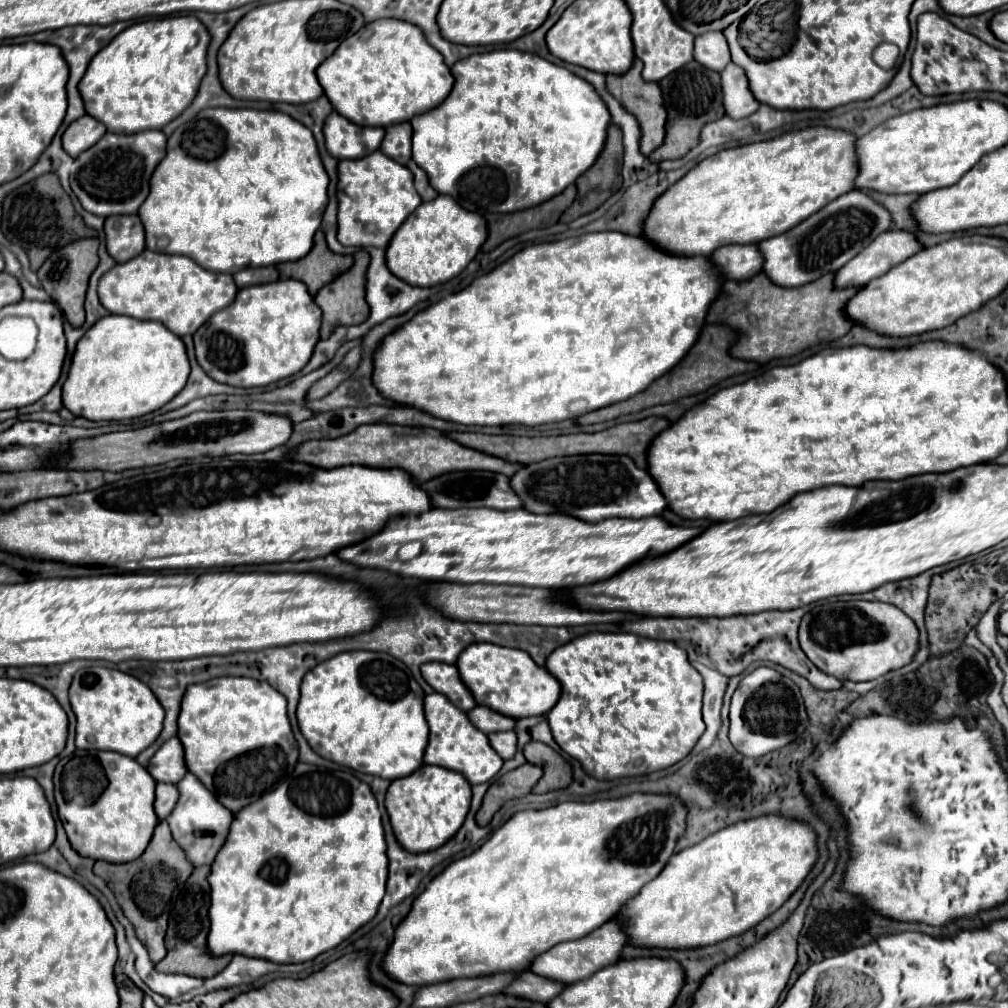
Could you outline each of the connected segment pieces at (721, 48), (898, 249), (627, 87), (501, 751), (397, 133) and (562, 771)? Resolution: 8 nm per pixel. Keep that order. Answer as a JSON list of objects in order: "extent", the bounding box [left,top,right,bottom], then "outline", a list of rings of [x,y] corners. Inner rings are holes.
[{"extent":[694,31,730,73],"outline":[[[718,31],[698,35],[694,41],[694,59],[702,63],[702,67],[720,73],[730,63],[730,51],[728,51],[726,37]]]},{"extent":[834,231,922,289],"outline":[[[886,231],[870,243],[870,247],[864,247],[862,253],[858,253],[842,271],[836,271],[834,275],[834,287],[846,289],[846,287],[864,287],[876,277],[882,277],[892,267],[900,265],[914,253],[918,253],[922,245],[914,239],[914,235],[906,231]]]},{"extent":[606,59,666,155],"outline":[[[636,59],[632,69],[624,75],[606,75],[606,87],[608,91],[614,95],[614,99],[618,99],[618,103],[622,103],[622,107],[636,117],[638,125],[640,125],[640,149],[642,155],[650,155],[656,147],[662,145],[664,141],[664,121],[666,121],[666,109],[664,109],[664,101],[662,101],[662,91],[658,87],[658,83],[648,83],[642,79],[640,75],[642,71],[642,63]]]},{"extent":[488,731,516,759],"outline":[[[504,731],[504,733],[490,733],[488,735],[490,745],[502,759],[512,759],[516,753],[516,733]]]},{"extent":[380,123,412,165],"outline":[[[396,123],[394,127],[384,129],[386,135],[382,139],[380,151],[390,159],[406,165],[412,157],[412,127],[410,123]]]},{"extent":[524,741,572,793],"outline":[[[530,741],[524,747],[524,757],[528,763],[544,769],[540,783],[532,789],[534,793],[548,793],[554,789],[564,789],[572,783],[570,763],[560,753],[556,753],[552,747],[538,743],[538,741]]]}]

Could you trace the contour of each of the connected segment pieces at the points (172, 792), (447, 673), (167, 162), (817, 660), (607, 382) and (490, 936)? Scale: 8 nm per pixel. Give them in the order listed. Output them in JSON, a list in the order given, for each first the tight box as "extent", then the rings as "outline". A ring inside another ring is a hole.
[{"extent":[154,783,178,821],"outline":[[[158,783],[156,785],[156,801],[154,801],[154,811],[156,811],[156,817],[160,821],[164,821],[170,811],[174,809],[178,801],[178,789],[176,785],[170,785],[170,783]]]},{"extent":[422,663,476,711],"outline":[[[424,663],[422,677],[434,691],[446,695],[450,699],[450,703],[454,703],[454,707],[458,707],[462,711],[470,711],[476,705],[474,697],[470,695],[470,691],[466,689],[466,685],[460,679],[456,665]]]},{"extent":[138,107,328,273],"outline":[[[216,107],[216,109],[204,109],[200,111],[192,121],[180,125],[168,139],[166,145],[166,157],[158,163],[154,169],[154,175],[150,179],[150,193],[142,207],[138,209],[138,217],[142,219],[144,233],[146,233],[146,249],[156,253],[180,253],[194,259],[198,265],[202,265],[208,271],[218,273],[236,273],[244,267],[262,267],[262,265],[274,265],[282,261],[296,261],[302,259],[312,249],[312,237],[316,229],[320,227],[322,213],[328,205],[328,175],[324,171],[324,165],[320,161],[314,135],[310,135],[308,127],[298,123],[286,113],[278,111],[260,111],[260,109],[228,109],[228,107]]]},{"extent":[800,601,918,681],"outline":[[[822,601],[800,623],[800,647],[824,673],[840,681],[872,681],[908,665],[918,651],[918,629],[898,607],[878,601]]]},{"extent":[374,231,722,425],"outline":[[[616,231],[586,233],[564,241],[530,245],[490,273],[476,277],[466,289],[452,293],[438,303],[432,303],[424,311],[418,311],[406,325],[398,327],[394,335],[386,335],[386,339],[382,339],[382,347],[374,351],[374,387],[378,387],[386,399],[394,399],[396,405],[414,407],[432,417],[460,425],[542,425],[562,419],[576,419],[600,407],[630,399],[644,391],[654,379],[668,373],[698,339],[708,307],[718,295],[720,285],[722,279],[718,277],[716,269],[710,267],[708,257],[676,257],[650,247],[644,237],[632,237]]]},{"extent":[380,793,686,987],"outline":[[[632,793],[628,797],[620,797],[620,799],[600,799],[600,801],[590,801],[590,803],[560,803],[556,807],[548,807],[548,809],[526,809],[526,811],[518,811],[516,815],[512,815],[500,829],[496,829],[492,833],[492,837],[474,853],[452,861],[440,875],[436,875],[428,887],[414,899],[410,913],[404,917],[404,921],[396,927],[394,931],[394,939],[380,963],[380,967],[384,969],[384,973],[404,985],[414,985],[414,987],[422,987],[422,985],[432,985],[432,983],[442,983],[448,979],[464,979],[464,977],[478,977],[478,975],[496,975],[498,971],[526,971],[532,963],[534,957],[538,957],[540,953],[548,951],[550,947],[562,943],[562,941],[574,941],[574,939],[582,939],[584,935],[588,935],[590,931],[598,929],[602,923],[606,923],[608,919],[614,917],[614,913],[628,901],[632,899],[650,879],[654,879],[664,865],[668,863],[670,855],[674,853],[674,845],[676,839],[680,835],[680,831],[684,831],[686,827],[686,807],[682,805],[682,801],[676,795],[650,795],[650,793]]]}]

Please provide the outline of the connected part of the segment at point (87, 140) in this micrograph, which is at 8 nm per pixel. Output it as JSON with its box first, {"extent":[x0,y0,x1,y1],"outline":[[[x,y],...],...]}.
{"extent":[62,115,106,157],"outline":[[[84,115],[70,123],[70,127],[62,135],[62,147],[70,157],[78,157],[82,151],[90,149],[94,143],[98,143],[106,133],[104,123],[96,121],[90,115]]]}

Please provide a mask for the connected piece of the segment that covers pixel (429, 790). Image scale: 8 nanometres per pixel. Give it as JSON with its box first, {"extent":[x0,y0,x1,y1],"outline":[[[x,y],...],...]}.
{"extent":[384,765,470,853],"outline":[[[422,765],[412,775],[390,783],[384,805],[398,843],[406,851],[422,853],[438,849],[456,835],[470,809],[470,797],[470,783],[460,773],[438,765]]]}

